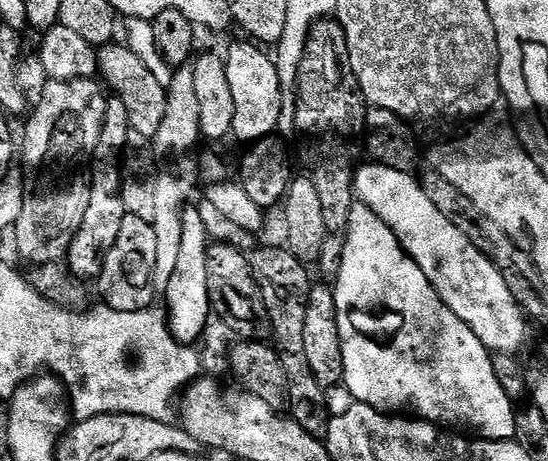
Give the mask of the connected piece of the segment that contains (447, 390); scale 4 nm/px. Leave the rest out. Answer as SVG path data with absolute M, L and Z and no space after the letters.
M355 202L352 209L344 245L344 261L340 265L340 273L333 288L336 297L336 317L340 325L340 341L344 349L344 387L350 390L351 400L374 407L377 411L413 413L427 423L433 423L443 429L457 429L474 437L499 441L514 439L516 403L508 397L508 393L504 393L504 389L500 389L500 381L496 381L496 373L492 369L491 352L486 350L480 337L476 337L476 333L472 333L472 329L468 329L468 325L464 325L464 321L460 321L460 317L456 317L456 313L452 313L452 309L444 305L444 301L438 296L428 277L424 277L424 269L420 269L420 265L416 265L416 261L412 261L412 257L406 254L396 233L392 233L392 229L388 229L388 225L384 225L384 221L380 221L380 217L376 217L376 213L372 213L372 209L368 209L363 203Z

